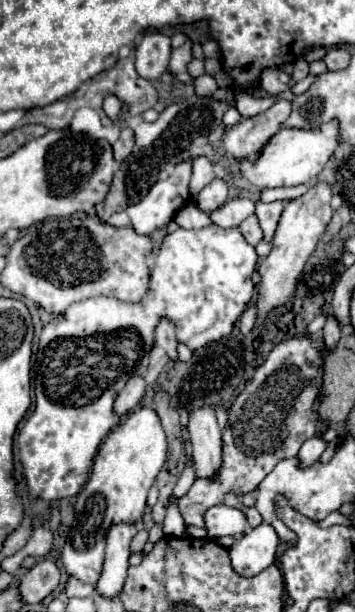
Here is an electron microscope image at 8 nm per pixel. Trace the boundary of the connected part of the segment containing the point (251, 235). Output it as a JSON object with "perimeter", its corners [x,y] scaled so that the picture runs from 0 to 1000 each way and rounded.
{"perimeter":[[[721,350],[699,353],[699,356],[676,366],[676,379],[687,382],[687,389],[693,389],[710,402],[721,402],[721,399],[738,392],[738,376],[732,376],[732,366],[727,366]]]}

